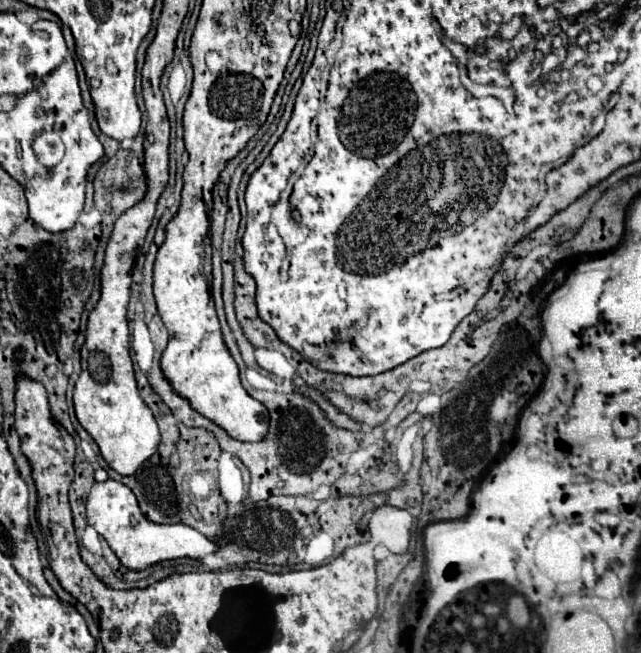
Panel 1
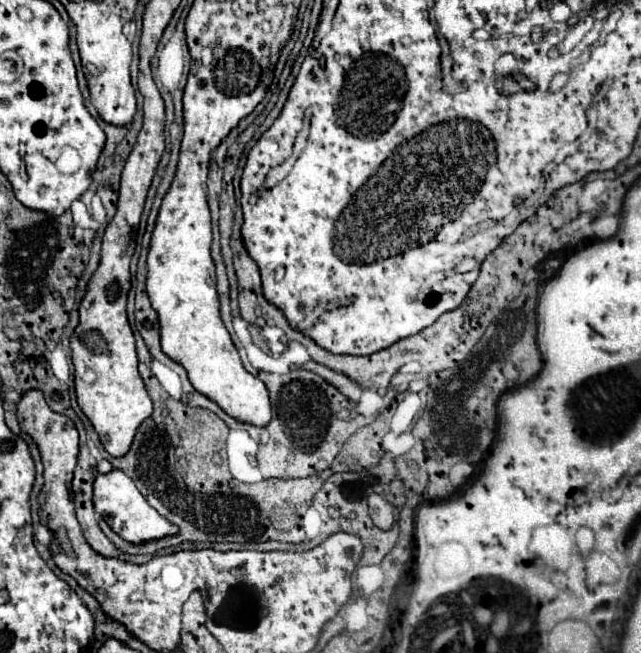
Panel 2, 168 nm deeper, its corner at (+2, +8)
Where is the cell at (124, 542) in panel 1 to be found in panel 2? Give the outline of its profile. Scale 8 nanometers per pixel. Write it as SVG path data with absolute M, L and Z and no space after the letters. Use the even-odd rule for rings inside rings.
M113 469L109 473L101 473L97 475L95 483L93 483L93 507L99 515L103 515L103 519L109 523L109 527L125 541L129 543L147 543L147 541L155 541L155 539L163 539L163 537L173 537L179 533L177 525L173 525L171 521L167 521L165 517L161 517L147 501L145 497L139 493L139 489L135 487L135 483L119 469Z

